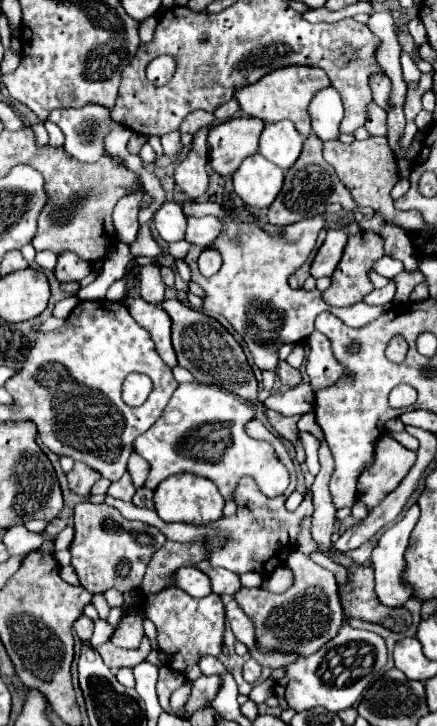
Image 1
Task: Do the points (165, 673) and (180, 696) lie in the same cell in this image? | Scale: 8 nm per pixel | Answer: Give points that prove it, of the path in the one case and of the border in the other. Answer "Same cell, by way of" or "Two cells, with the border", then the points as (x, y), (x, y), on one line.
Two cells, with the border (174, 711), (170, 702), (171, 695), (173, 694), (174, 690), (178, 690), (178, 688), (180, 688), (180, 686), (184, 684), (185, 680)

